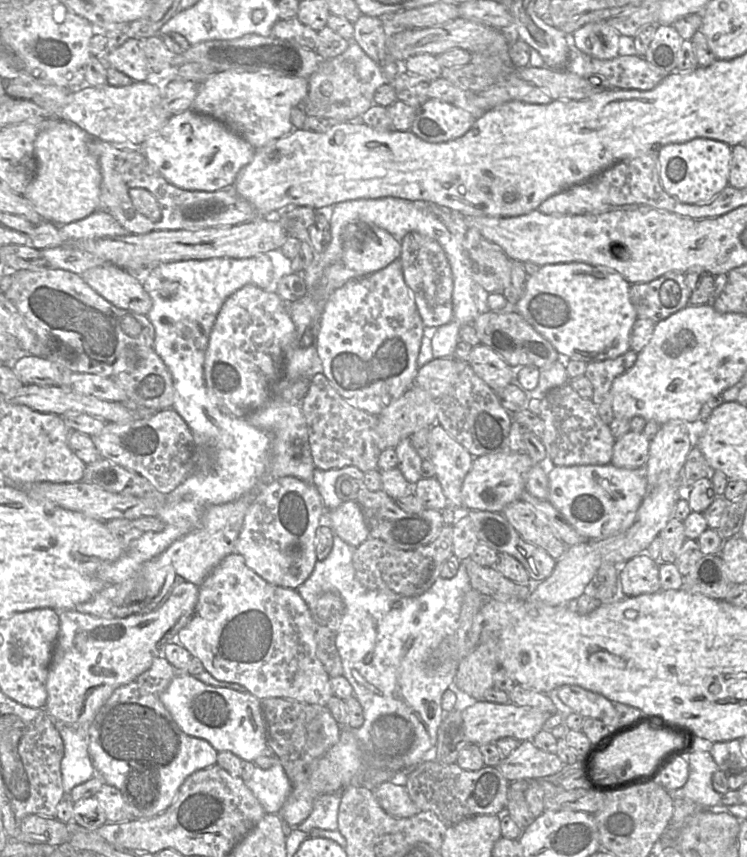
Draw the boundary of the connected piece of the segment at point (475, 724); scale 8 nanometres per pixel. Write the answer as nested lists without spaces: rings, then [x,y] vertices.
[[[478,700],[474,705],[462,710],[463,729],[468,743],[482,745],[495,743],[500,738],[511,737],[519,741],[532,740],[542,730],[545,721],[552,714],[530,706],[513,703],[494,703]]]

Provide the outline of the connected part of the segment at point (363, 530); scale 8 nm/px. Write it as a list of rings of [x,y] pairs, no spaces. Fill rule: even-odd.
[[[343,501],[337,508],[326,510],[322,526],[329,526],[335,536],[353,547],[369,538],[369,530],[357,501]]]

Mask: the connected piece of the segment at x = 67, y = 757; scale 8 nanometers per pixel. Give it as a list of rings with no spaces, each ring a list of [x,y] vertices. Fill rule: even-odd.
[[[58,725],[58,730],[64,742],[64,757],[61,761],[61,773],[63,788],[66,793],[65,798],[68,799],[67,795],[75,786],[85,783],[96,775],[96,772],[88,753],[88,728],[73,728],[66,725]]]

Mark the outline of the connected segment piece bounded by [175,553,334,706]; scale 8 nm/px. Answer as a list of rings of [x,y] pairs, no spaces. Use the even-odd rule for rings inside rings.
[[[233,553],[224,557],[206,577],[199,591],[195,611],[188,623],[176,634],[175,640],[181,646],[186,648],[193,658],[199,659],[205,668],[205,671],[210,673],[215,679],[237,683],[259,700],[280,697],[326,706],[334,693],[330,683],[330,676],[316,655],[317,643],[315,632],[316,625],[312,618],[309,606],[296,590],[270,584],[247,566],[244,557],[241,554]]]

